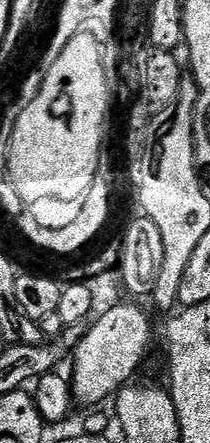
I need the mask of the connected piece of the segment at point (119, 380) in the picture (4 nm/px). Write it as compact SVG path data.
M123 303L120 307L109 308L97 319L90 324L92 327L88 326L84 330L82 341L73 349L73 395L78 402L80 399L83 403L95 403L91 405L103 405L120 387L130 384L151 347L151 323L141 308Z

